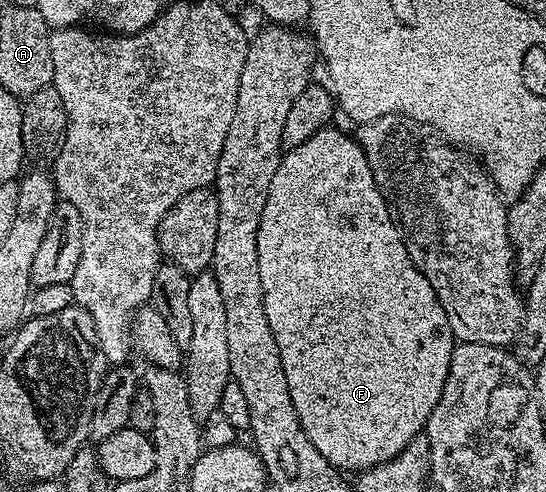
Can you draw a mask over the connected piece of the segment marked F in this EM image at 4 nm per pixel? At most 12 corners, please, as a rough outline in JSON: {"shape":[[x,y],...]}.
{"shape":[[353,134],[283,154],[256,253],[296,417],[361,473],[456,340]]}

